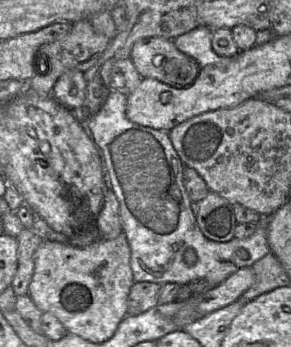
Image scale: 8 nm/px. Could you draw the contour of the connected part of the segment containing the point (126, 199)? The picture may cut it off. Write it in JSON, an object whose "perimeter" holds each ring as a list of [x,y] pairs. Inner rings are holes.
{"perimeter":[[[111,90],[105,104],[100,109],[100,111],[97,114],[95,114],[93,117],[89,118],[87,121],[82,121],[81,126],[91,136],[93,142],[101,152],[103,162],[104,162],[104,167],[108,171],[110,176],[111,188],[117,200],[119,201],[119,205],[120,205],[119,215],[123,227],[123,232],[125,233],[130,246],[130,251],[131,251],[130,264],[131,264],[131,269],[132,269],[135,282],[149,281],[158,284],[174,282],[179,285],[185,285],[185,284],[189,284],[193,280],[205,279],[211,287],[215,287],[219,285],[221,282],[223,282],[225,279],[227,279],[231,274],[237,272],[239,269],[243,267],[250,267],[254,262],[256,262],[257,260],[259,260],[260,258],[262,258],[263,256],[271,252],[267,241],[267,221],[270,216],[263,216],[263,217],[261,216],[260,220],[256,222],[257,228],[255,232],[247,238],[238,239],[236,237],[233,237],[233,239],[227,242],[218,242],[206,238],[202,233],[202,231],[200,230],[198,223],[196,221],[195,206],[193,202],[190,200],[190,197],[186,192],[184,181],[183,181],[183,172],[185,166],[170,140],[169,131],[153,129],[150,127],[145,127],[131,122],[126,116],[126,109],[127,109],[127,96],[115,90]],[[188,248],[194,249],[197,254],[197,261],[194,265],[187,265],[184,261],[183,255],[185,250]],[[240,249],[244,249],[248,252],[247,258],[242,259],[236,254],[236,252]]]}

